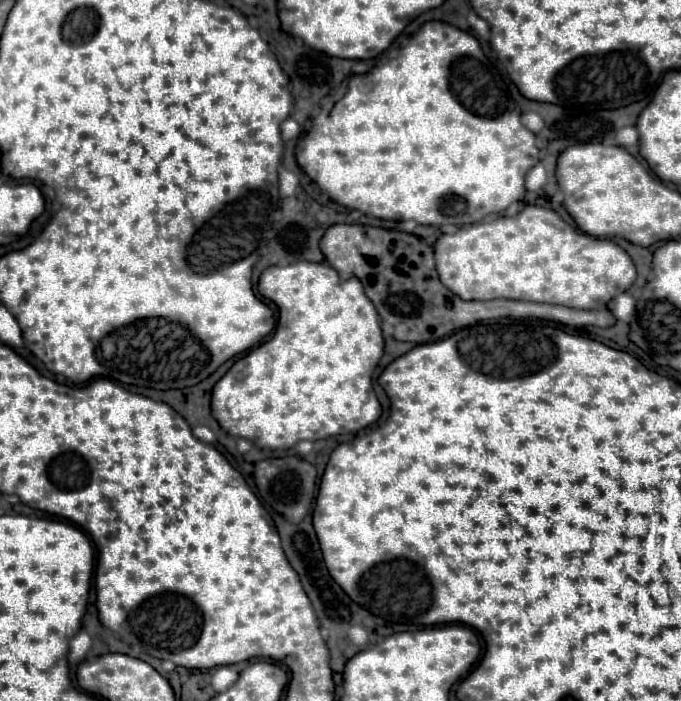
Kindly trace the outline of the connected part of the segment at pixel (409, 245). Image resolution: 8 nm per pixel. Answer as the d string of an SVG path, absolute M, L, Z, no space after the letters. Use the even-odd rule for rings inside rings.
M332 225L320 241L320 249L326 261L344 277L356 275L366 295L378 309L378 315L384 323L394 327L394 339L412 341L412 343L430 343L440 341L444 335L450 335L456 329L474 325L476 321L496 319L496 317L514 317L514 319L532 319L536 303L528 301L464 301L442 285L436 271L434 249L424 239L402 233L396 229L368 227L368 225Z

